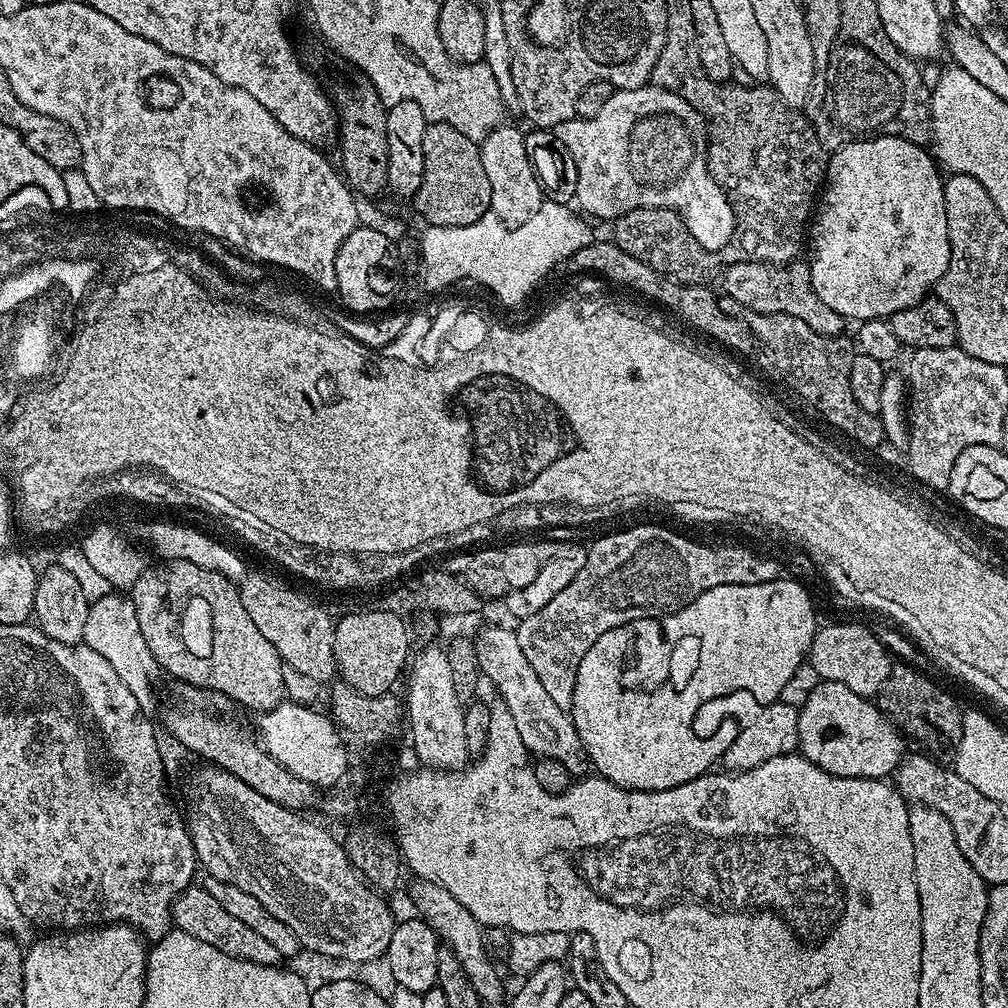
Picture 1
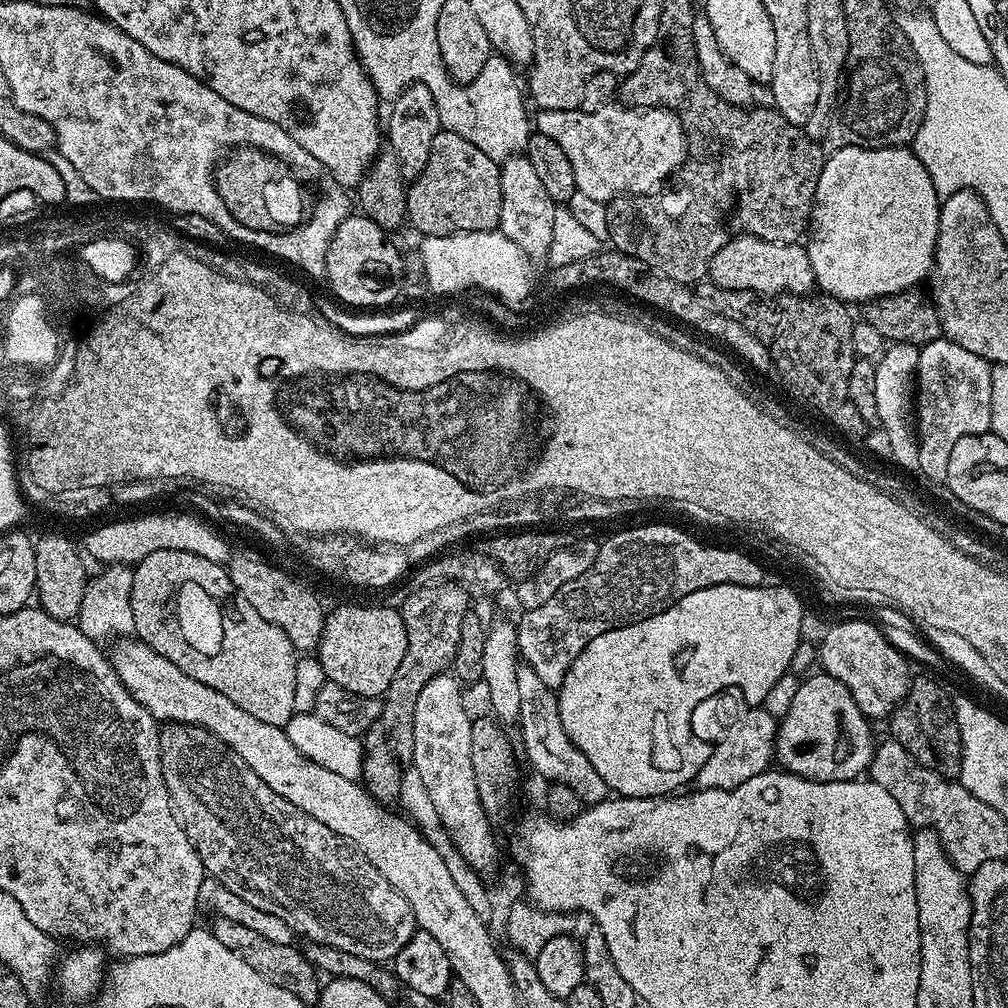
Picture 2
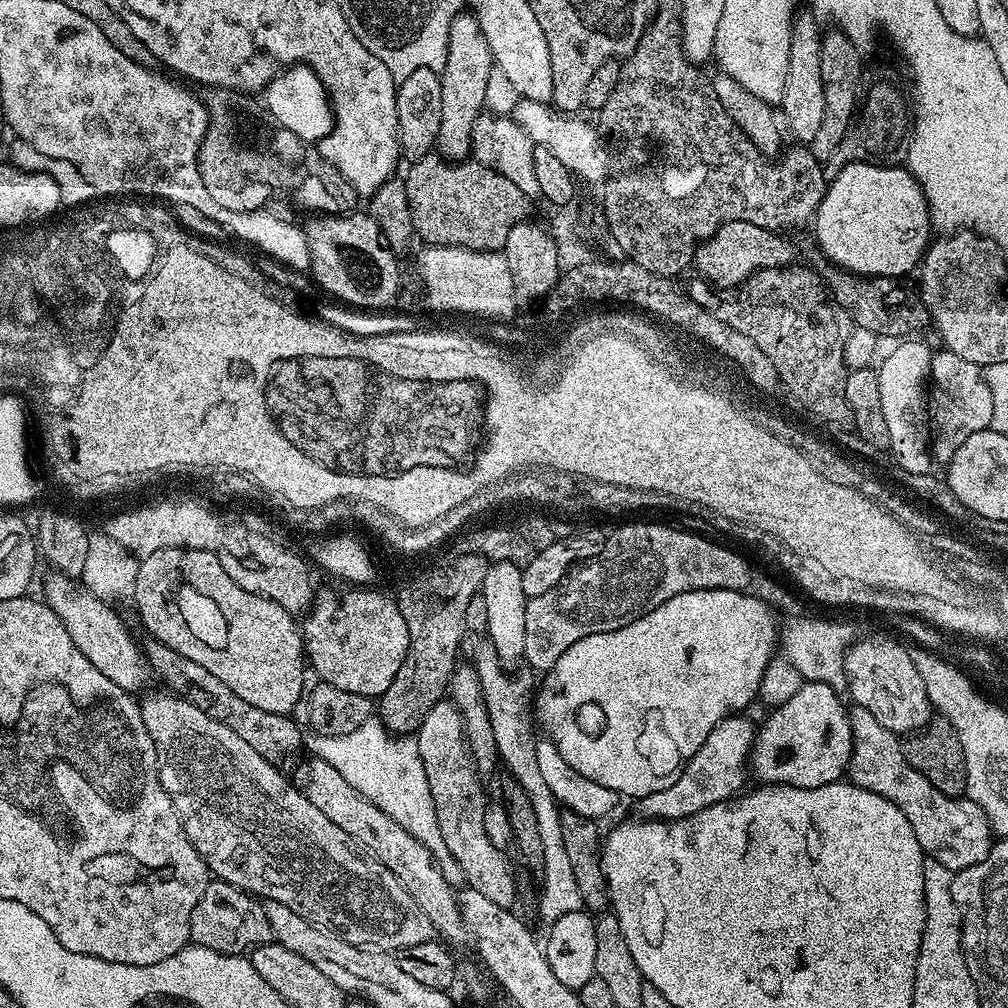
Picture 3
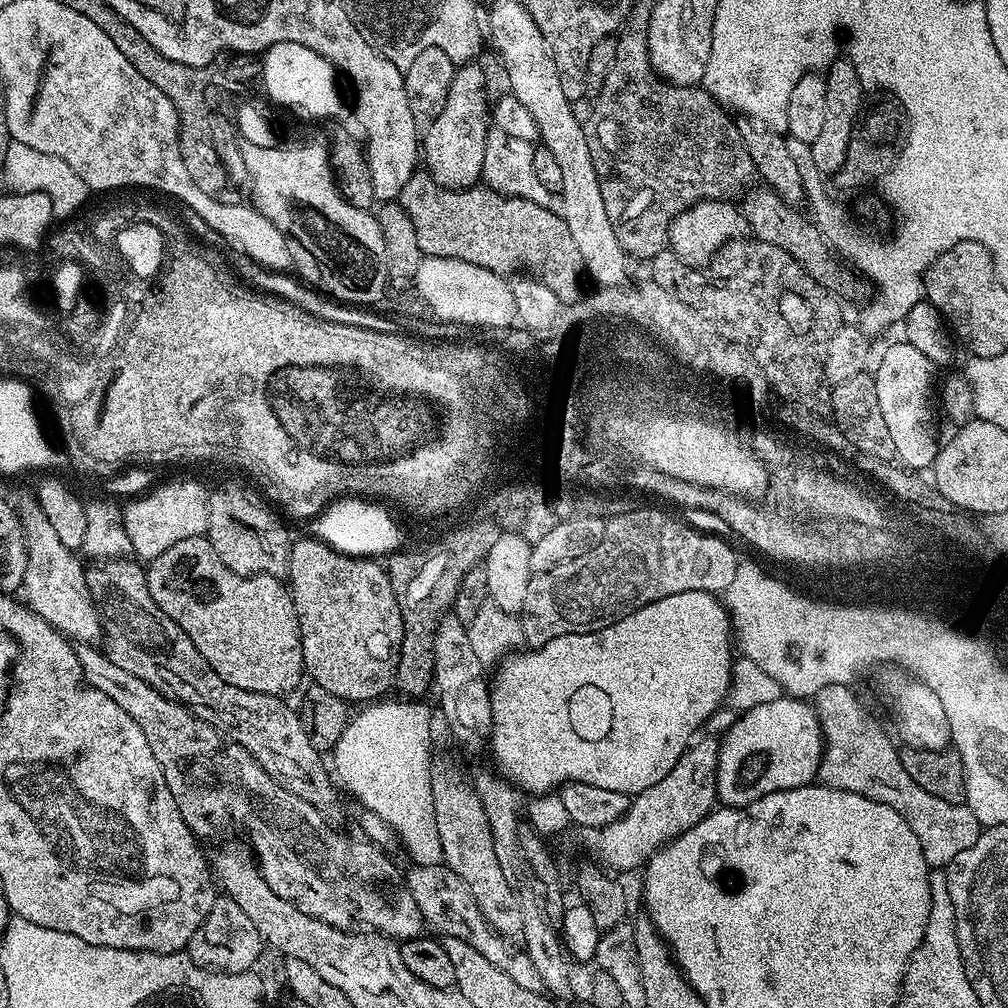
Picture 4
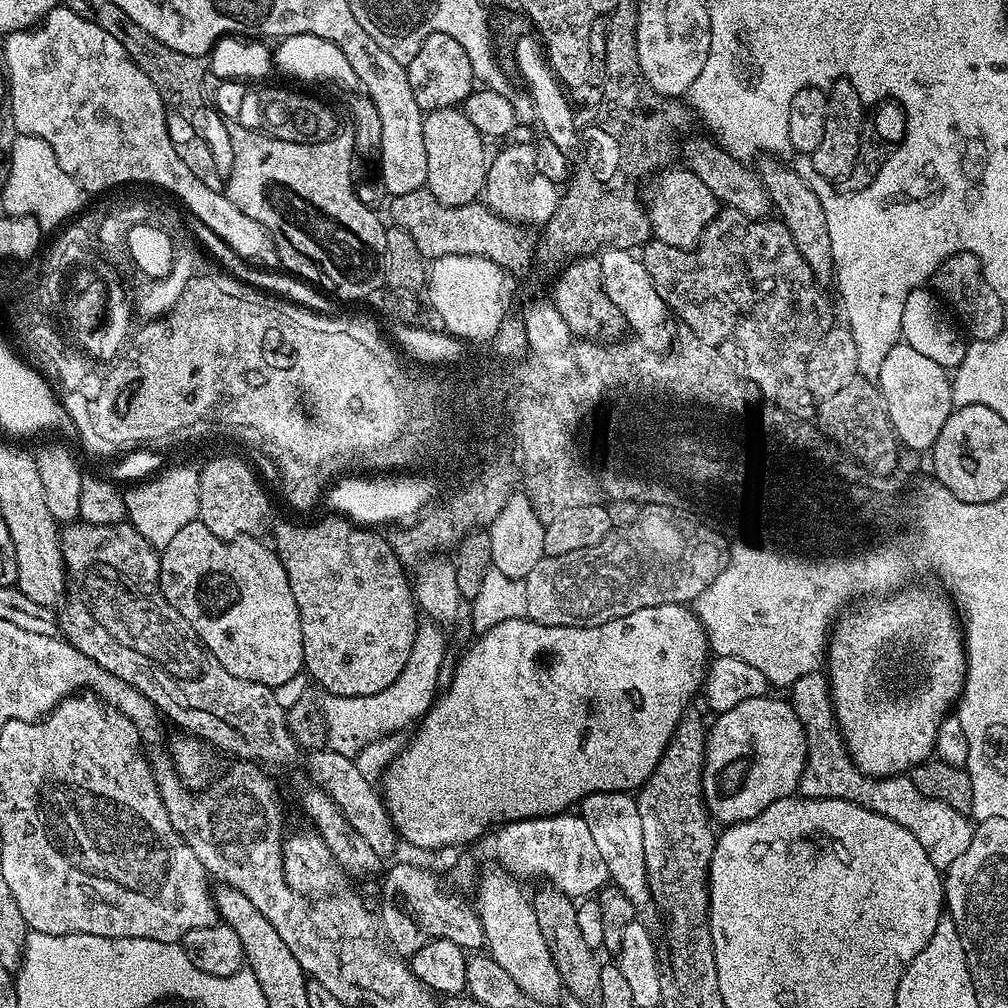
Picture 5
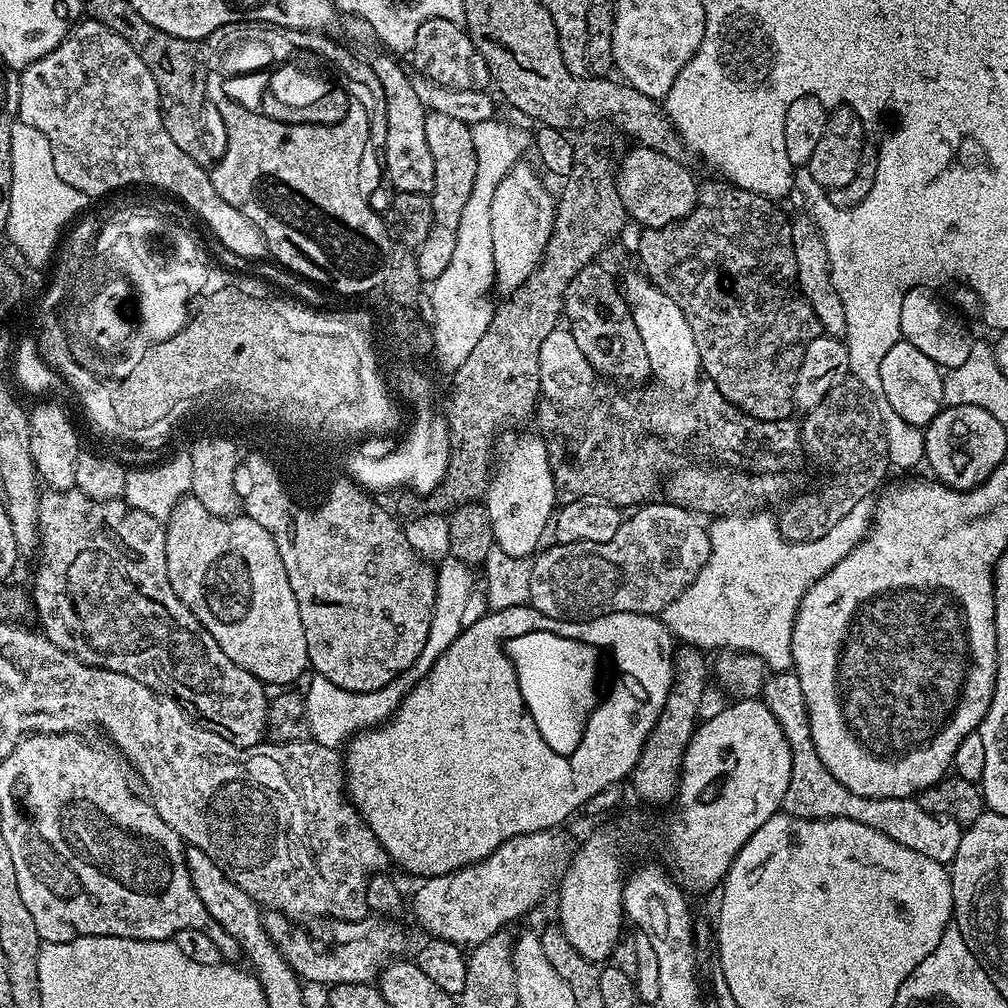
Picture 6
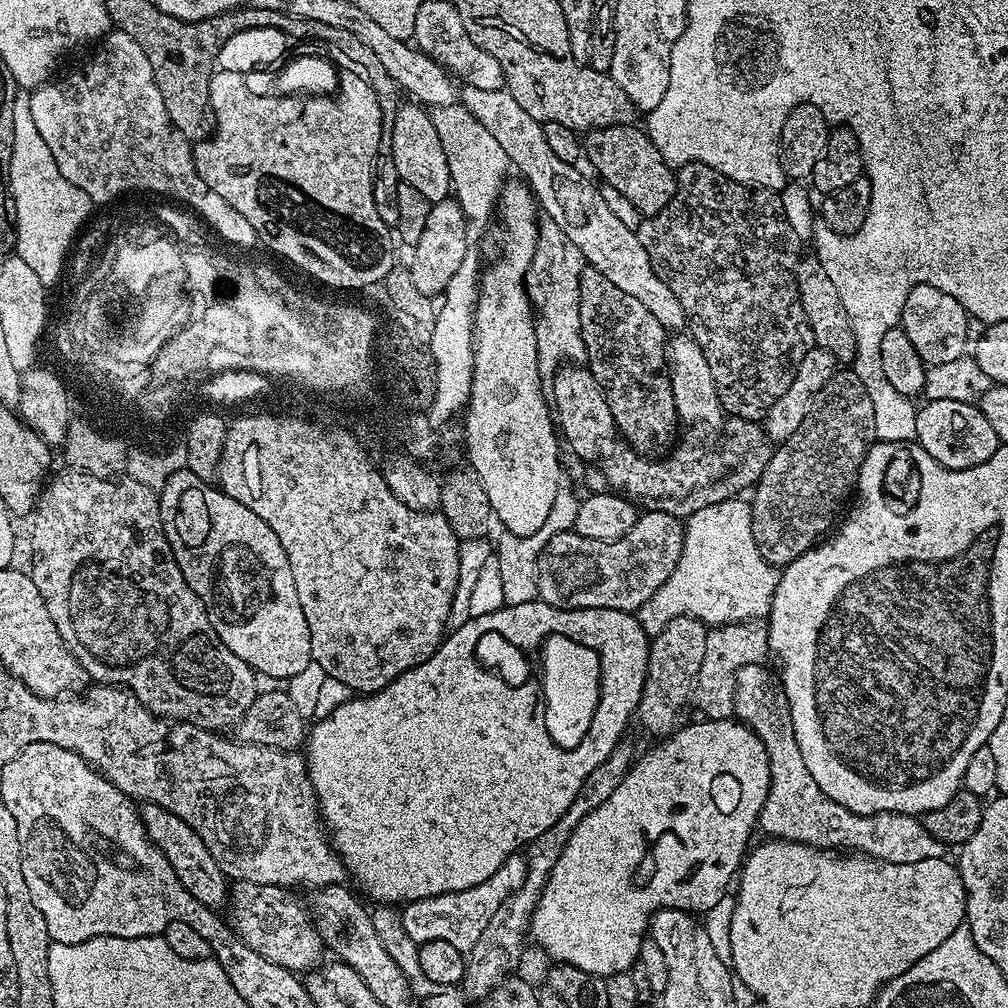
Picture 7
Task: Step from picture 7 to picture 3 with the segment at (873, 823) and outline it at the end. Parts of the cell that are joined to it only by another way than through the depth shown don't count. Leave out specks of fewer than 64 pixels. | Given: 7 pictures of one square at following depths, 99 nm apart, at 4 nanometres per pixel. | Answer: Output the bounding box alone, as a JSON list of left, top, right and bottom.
[847,707,994,874]

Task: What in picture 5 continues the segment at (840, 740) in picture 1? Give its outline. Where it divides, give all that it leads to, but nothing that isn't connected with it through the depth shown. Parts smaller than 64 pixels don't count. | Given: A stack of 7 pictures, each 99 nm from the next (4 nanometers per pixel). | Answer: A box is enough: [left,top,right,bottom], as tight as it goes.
[704,694,808,826]

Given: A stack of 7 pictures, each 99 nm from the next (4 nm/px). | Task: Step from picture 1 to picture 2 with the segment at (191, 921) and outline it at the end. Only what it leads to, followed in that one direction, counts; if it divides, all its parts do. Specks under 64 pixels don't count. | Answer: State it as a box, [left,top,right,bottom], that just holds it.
[210,918,322,1006]

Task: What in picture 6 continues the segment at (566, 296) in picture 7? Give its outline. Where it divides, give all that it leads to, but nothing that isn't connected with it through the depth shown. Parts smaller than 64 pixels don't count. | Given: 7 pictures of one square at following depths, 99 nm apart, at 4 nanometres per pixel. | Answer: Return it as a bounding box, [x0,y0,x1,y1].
[490,162,557,282]

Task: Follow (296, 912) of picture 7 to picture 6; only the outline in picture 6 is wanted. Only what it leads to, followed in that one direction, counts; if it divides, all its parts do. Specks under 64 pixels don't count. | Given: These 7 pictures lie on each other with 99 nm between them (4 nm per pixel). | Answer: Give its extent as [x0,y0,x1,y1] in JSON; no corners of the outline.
[263,910,404,985]

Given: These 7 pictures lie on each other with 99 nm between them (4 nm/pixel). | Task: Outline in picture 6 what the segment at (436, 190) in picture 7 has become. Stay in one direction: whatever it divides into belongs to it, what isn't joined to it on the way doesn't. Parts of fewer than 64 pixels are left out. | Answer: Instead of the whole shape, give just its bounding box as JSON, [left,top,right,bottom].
[370,54,434,193]

